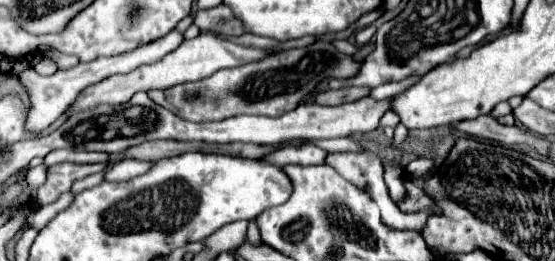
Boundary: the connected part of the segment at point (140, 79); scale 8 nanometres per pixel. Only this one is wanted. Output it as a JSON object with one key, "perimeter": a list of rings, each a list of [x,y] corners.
{"perimeter":[[[200,33],[198,37],[194,39],[184,39],[184,43],[164,55],[160,61],[156,63],[150,63],[150,65],[142,65],[126,75],[112,75],[96,85],[90,85],[86,87],[78,99],[74,101],[72,105],[72,113],[76,111],[84,111],[84,109],[90,109],[98,103],[112,103],[112,105],[120,105],[120,103],[128,103],[132,99],[134,93],[138,91],[150,91],[150,89],[168,89],[168,87],[174,87],[178,83],[188,83],[188,81],[198,81],[198,79],[206,79],[210,77],[212,73],[216,73],[218,69],[226,69],[226,67],[238,67],[242,63],[254,63],[258,59],[264,59],[266,55],[272,55],[276,53],[274,49],[258,49],[258,47],[246,47],[246,45],[240,45],[240,43],[234,43],[230,39],[224,39],[224,37],[218,37],[214,33]]]}

